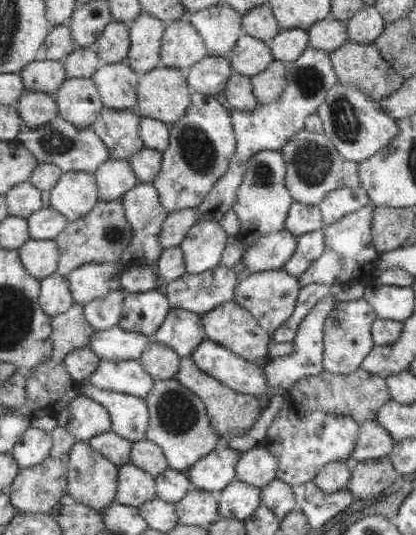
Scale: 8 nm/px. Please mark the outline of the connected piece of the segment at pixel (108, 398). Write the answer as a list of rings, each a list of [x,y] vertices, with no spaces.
[[[86,382],[82,395],[97,400],[112,416],[112,430],[134,442],[146,438],[150,426],[150,411],[146,398],[119,391],[94,387]]]

